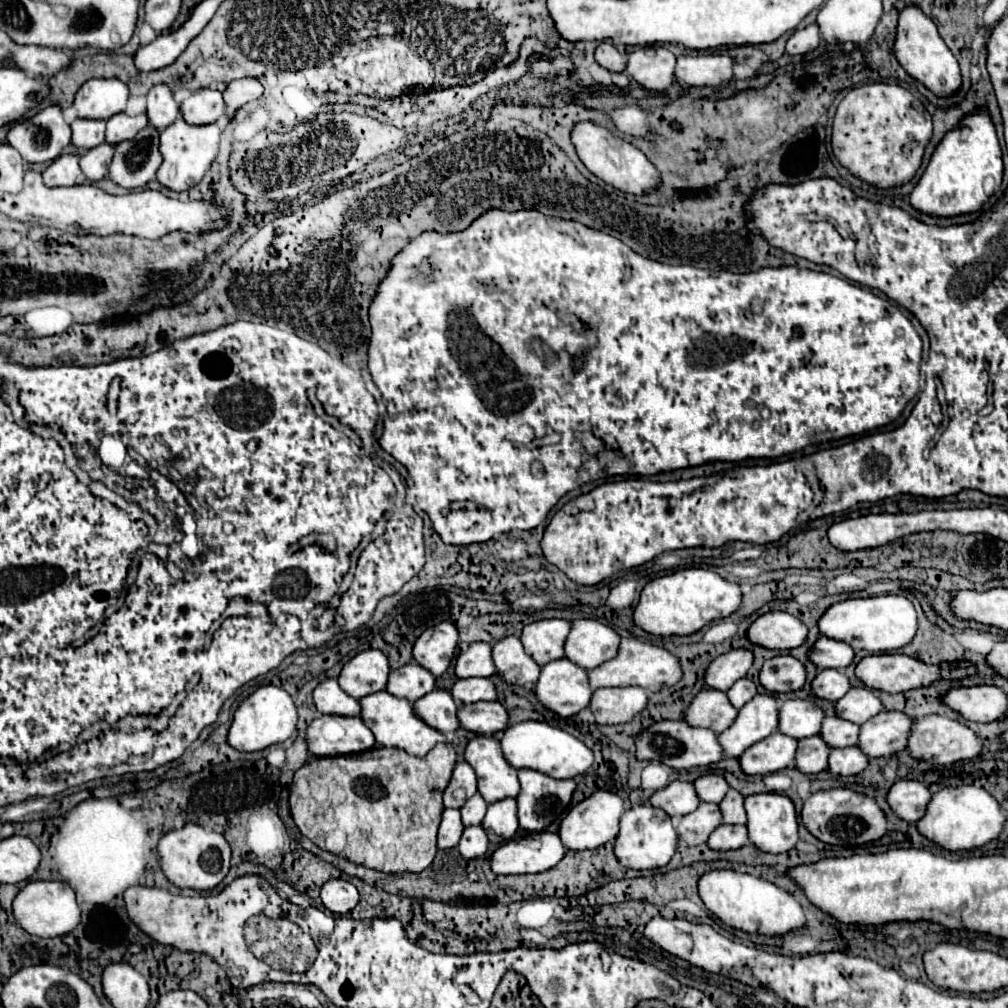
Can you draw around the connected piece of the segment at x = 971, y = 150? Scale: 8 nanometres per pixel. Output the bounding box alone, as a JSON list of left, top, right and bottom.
[909,109,1003,217]

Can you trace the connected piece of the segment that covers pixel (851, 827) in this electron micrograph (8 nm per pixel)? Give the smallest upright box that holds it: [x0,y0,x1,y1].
[801,789,887,847]

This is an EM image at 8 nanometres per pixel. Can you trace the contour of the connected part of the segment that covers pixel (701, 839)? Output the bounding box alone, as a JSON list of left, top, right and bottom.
[677,803,721,845]

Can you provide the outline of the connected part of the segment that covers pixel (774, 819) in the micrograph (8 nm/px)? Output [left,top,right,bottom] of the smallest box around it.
[745,793,799,853]

